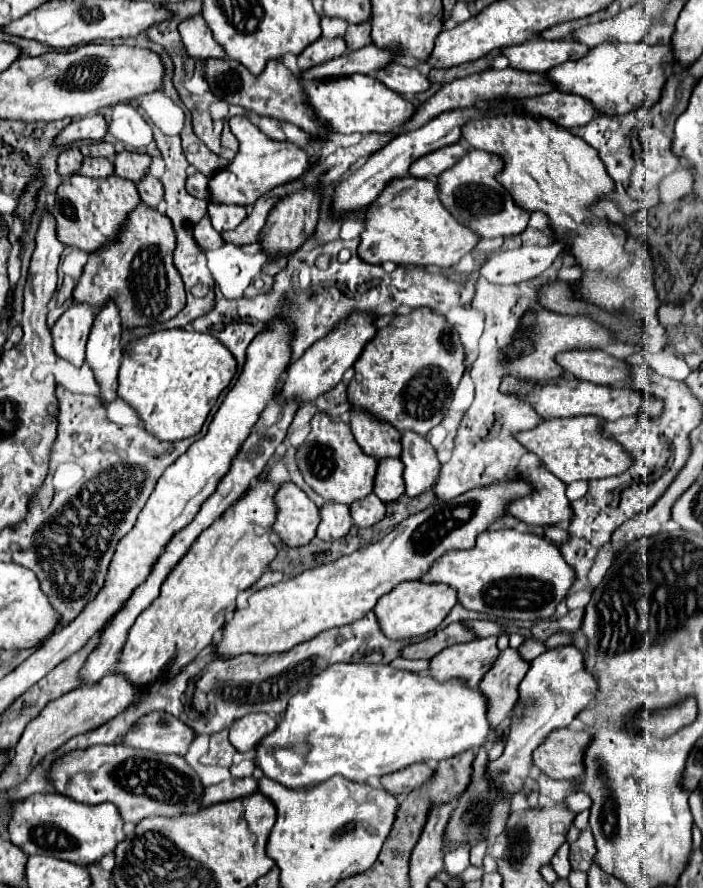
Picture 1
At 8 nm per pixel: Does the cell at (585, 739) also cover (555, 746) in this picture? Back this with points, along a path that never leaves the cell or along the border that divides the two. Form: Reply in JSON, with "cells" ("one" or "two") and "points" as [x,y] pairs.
{"cells":"one","points":[[569,740]]}

